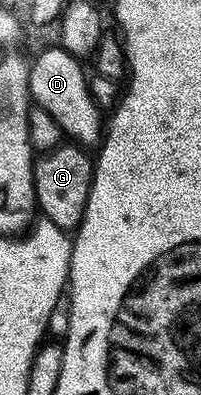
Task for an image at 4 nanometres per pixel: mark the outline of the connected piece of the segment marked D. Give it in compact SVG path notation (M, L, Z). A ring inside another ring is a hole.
M52 44L45 47L36 58L32 57L29 65L31 102L38 109L49 112L49 116L57 122L70 141L84 148L91 148L91 145L94 147L101 138L101 110L91 99L91 93L87 88L88 75L83 74L84 63L65 52L62 46Z

